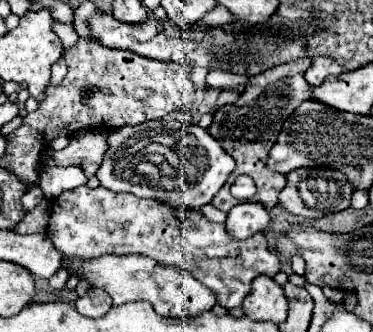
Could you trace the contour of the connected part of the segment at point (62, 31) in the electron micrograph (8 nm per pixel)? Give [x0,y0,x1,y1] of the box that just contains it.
[54,21,78,47]

